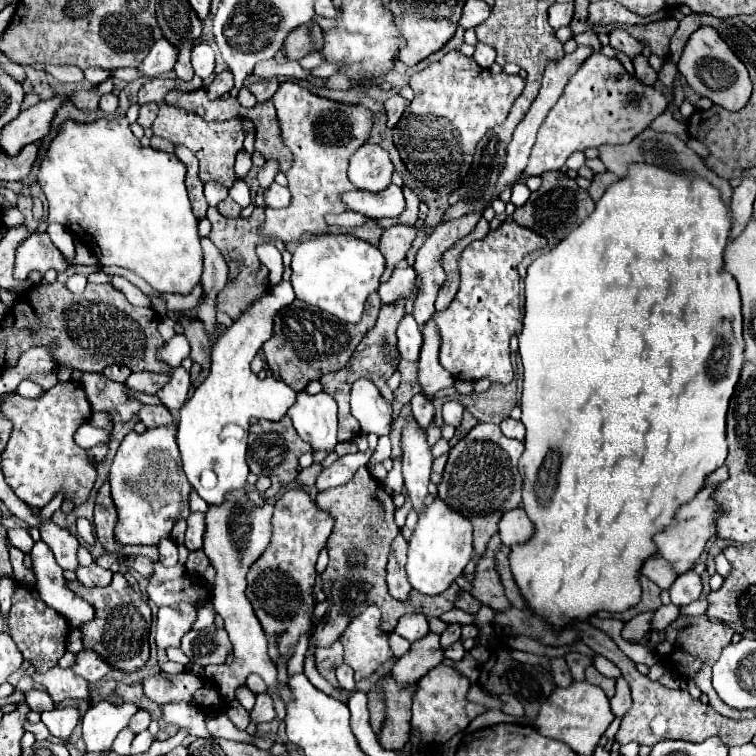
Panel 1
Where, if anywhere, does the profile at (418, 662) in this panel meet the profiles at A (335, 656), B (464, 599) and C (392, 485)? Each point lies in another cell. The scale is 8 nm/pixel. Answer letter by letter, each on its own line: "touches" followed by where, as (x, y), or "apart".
A: apart
B: apart
C: apart

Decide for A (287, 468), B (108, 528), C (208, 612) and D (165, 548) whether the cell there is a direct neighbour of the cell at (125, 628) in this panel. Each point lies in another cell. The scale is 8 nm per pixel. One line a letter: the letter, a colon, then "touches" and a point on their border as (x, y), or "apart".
A: apart
B: apart
C: apart
D: apart

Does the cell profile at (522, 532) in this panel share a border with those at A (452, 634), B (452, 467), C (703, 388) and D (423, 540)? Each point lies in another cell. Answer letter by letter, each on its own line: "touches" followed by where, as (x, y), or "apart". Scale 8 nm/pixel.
A: apart
B: touches (505, 514)
C: touches (534, 528)
D: apart

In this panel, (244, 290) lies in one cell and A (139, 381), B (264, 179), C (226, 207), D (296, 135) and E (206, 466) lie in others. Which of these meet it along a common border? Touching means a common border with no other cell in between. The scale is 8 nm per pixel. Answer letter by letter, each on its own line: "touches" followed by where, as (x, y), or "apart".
A: apart
B: apart
C: touches (225, 216)
D: touches (259, 226)
E: touches (251, 306)

